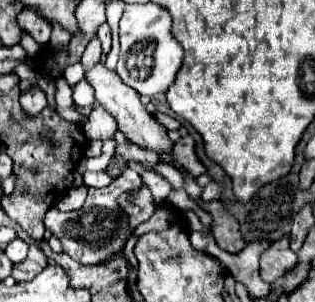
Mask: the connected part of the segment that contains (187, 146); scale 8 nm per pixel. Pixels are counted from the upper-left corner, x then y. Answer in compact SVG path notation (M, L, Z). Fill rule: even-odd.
M184 136L174 144L174 152L168 156L162 156L164 162L174 162L176 166L182 166L184 170L188 170L194 176L206 174L208 168L200 162L200 158L196 156L196 146L194 146L194 138L192 136Z

